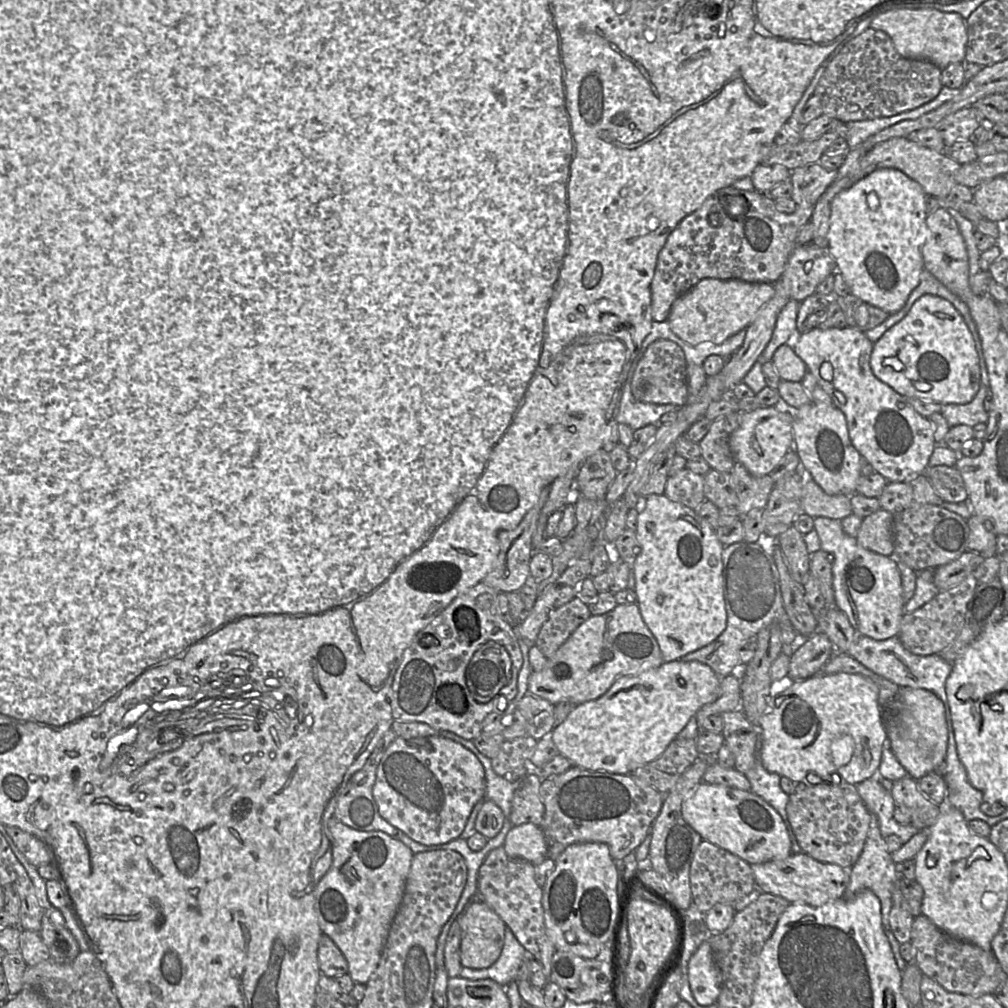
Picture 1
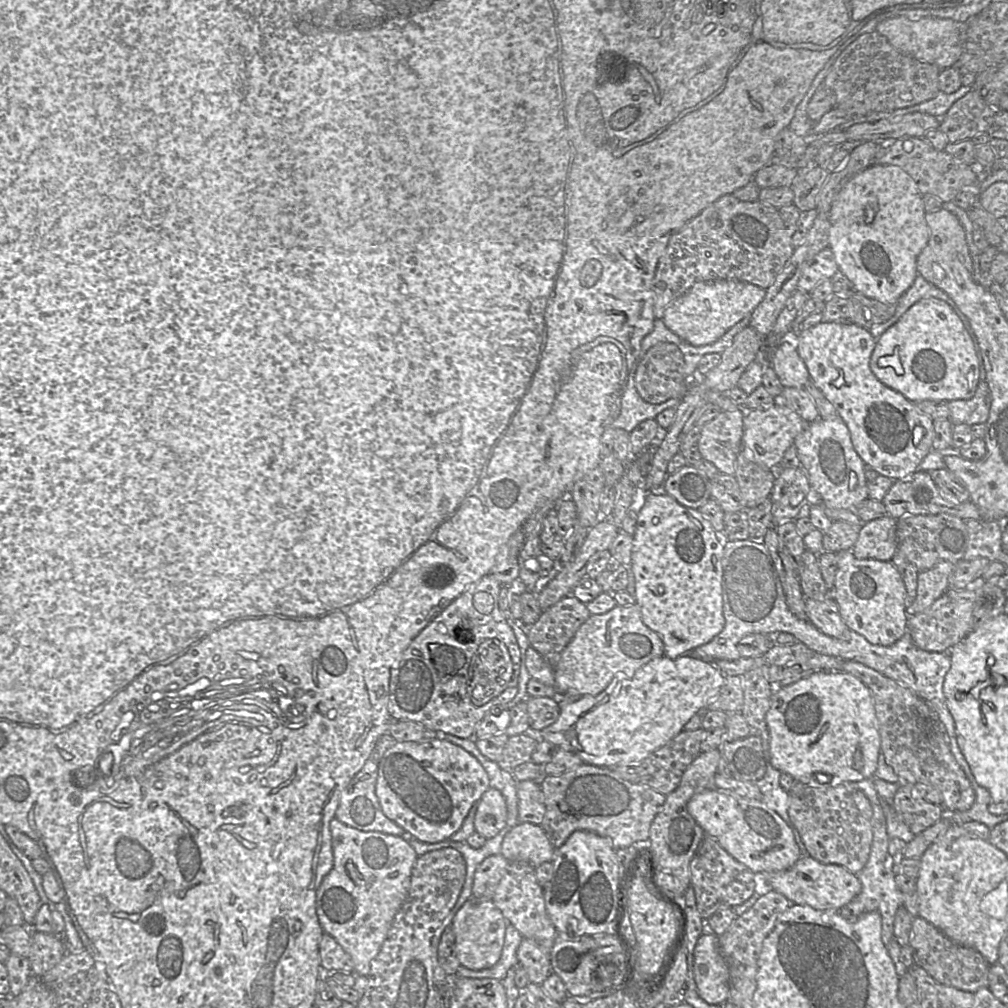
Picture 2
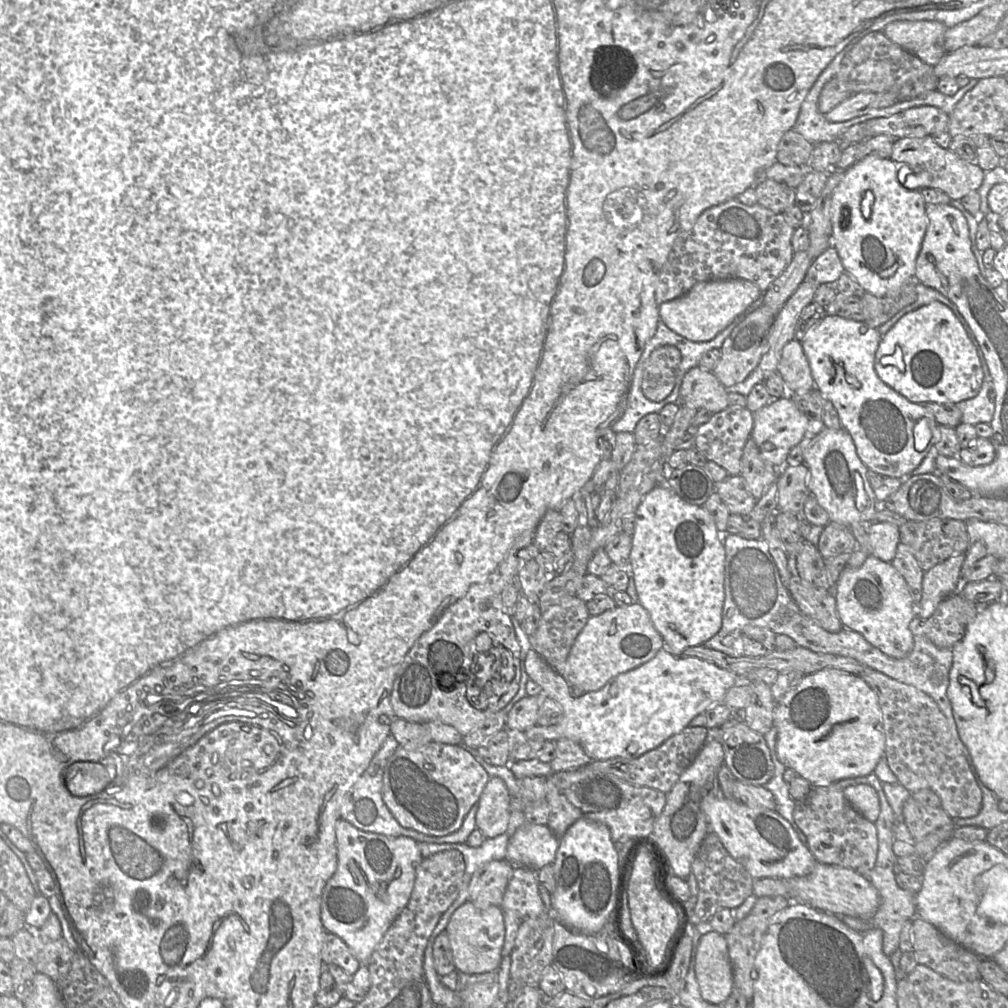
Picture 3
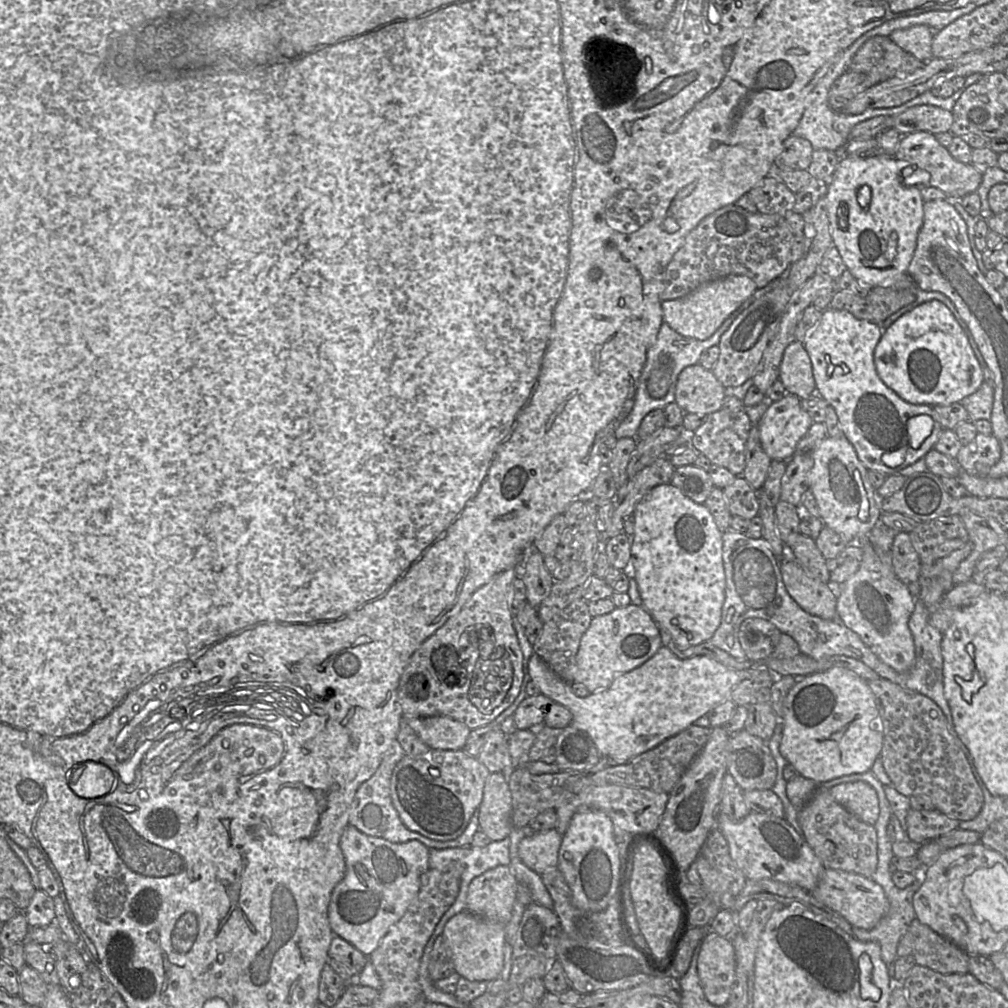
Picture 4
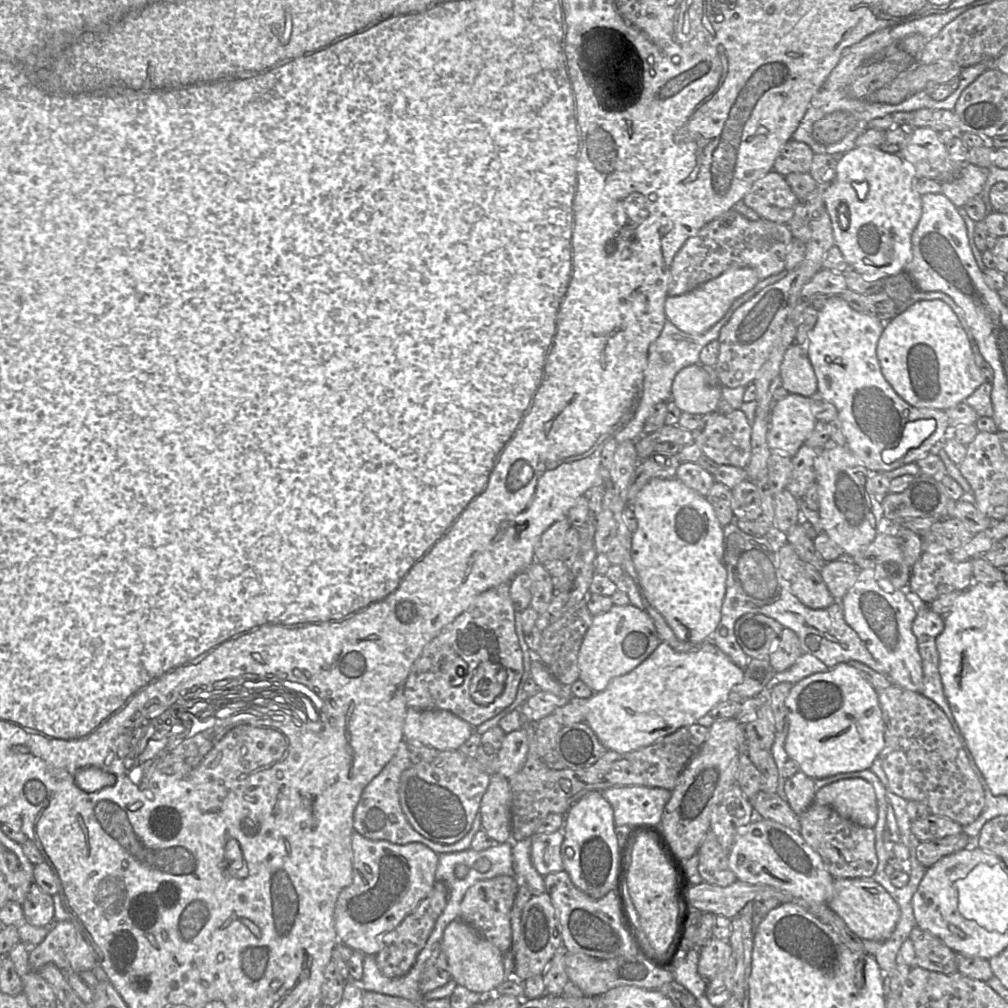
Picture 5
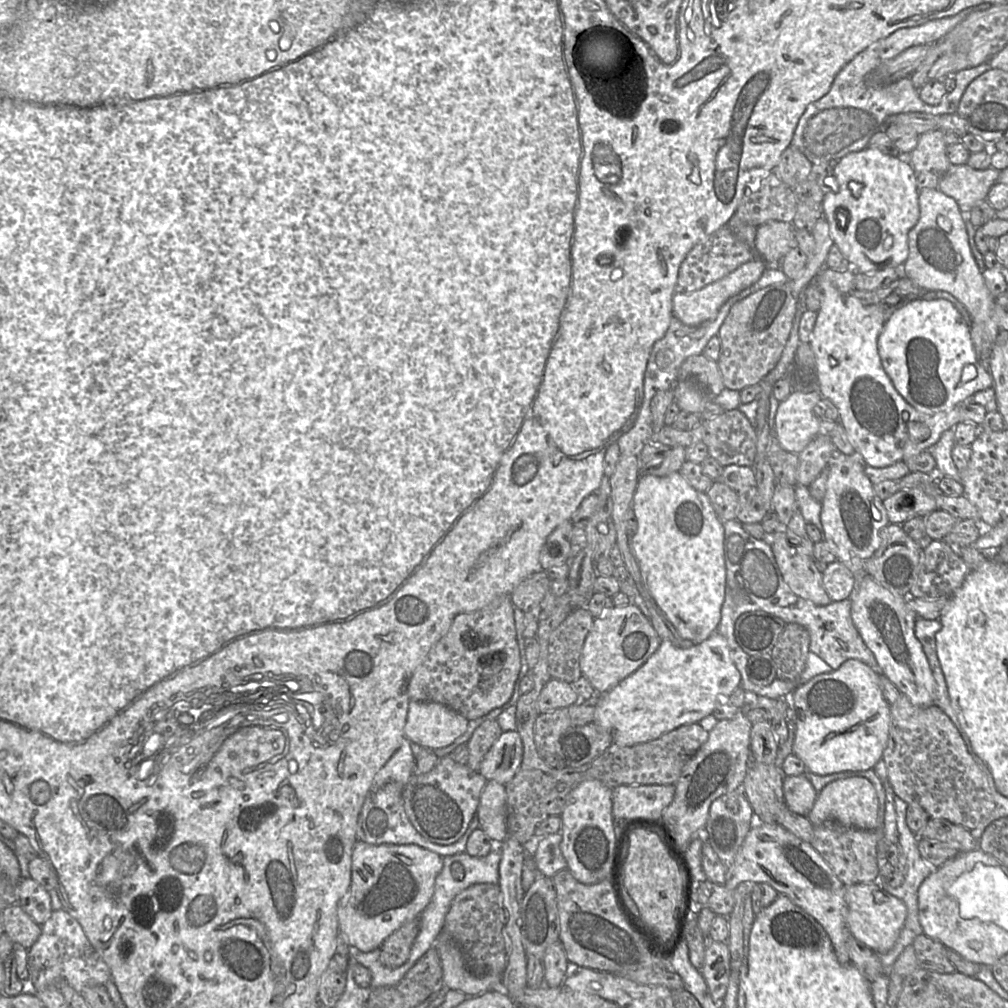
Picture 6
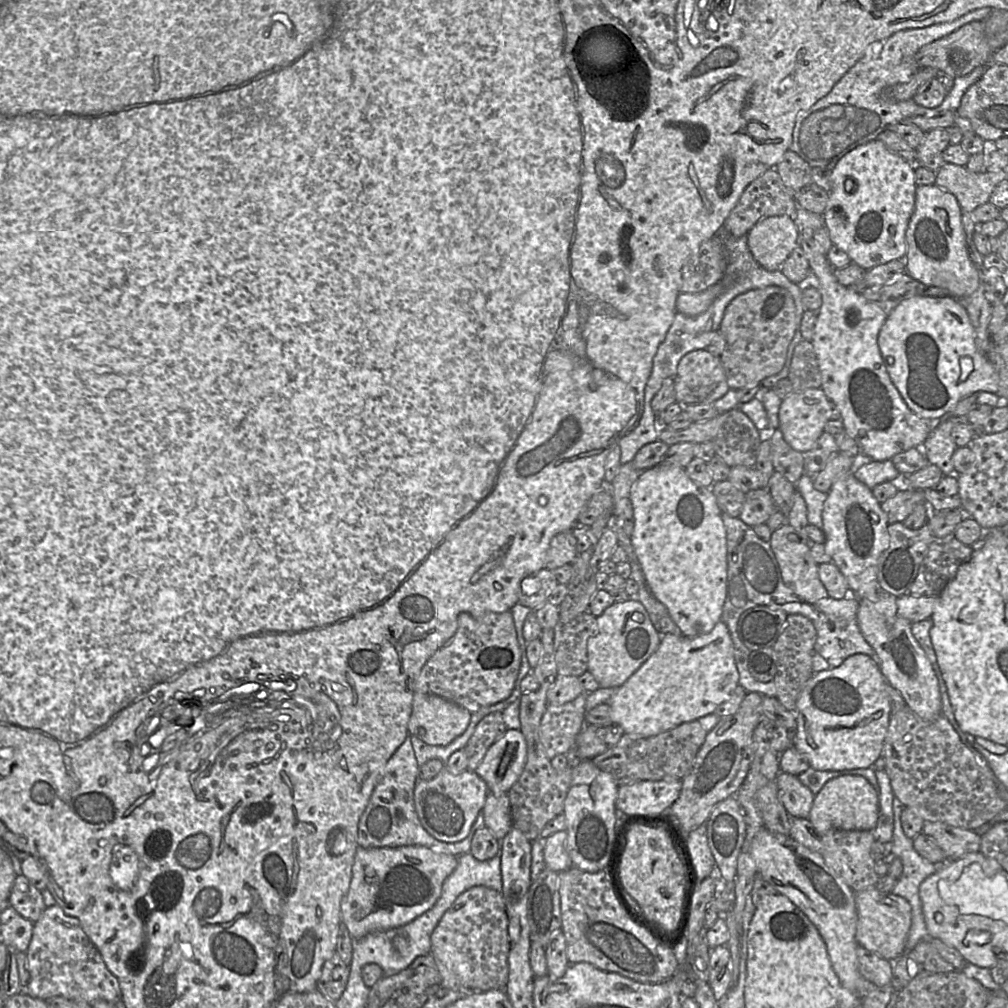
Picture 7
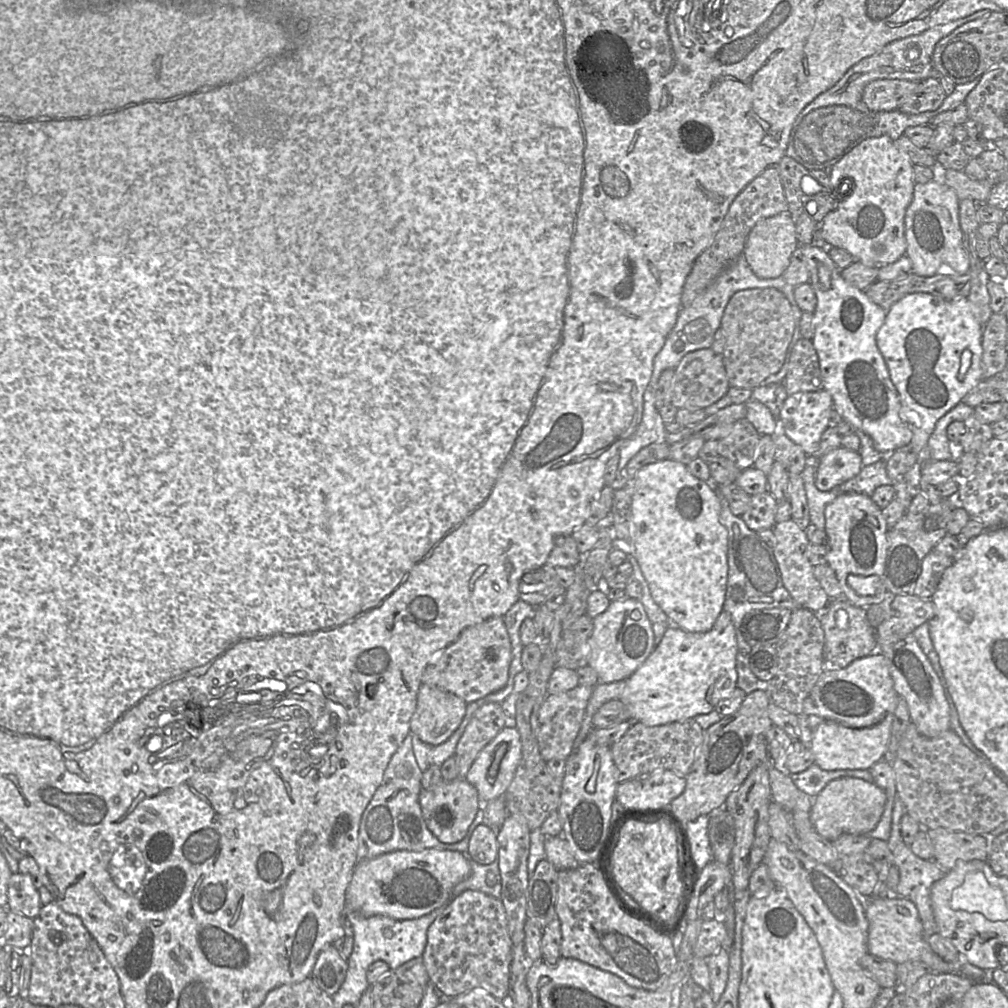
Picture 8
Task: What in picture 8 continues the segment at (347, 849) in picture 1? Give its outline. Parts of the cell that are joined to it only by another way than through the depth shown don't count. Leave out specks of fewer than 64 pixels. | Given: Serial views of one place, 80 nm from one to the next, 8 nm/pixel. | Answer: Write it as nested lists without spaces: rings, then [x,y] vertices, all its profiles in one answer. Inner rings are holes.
[[[427,848],[422,851],[397,850],[365,860],[359,860],[346,890],[346,910],[369,917],[386,915],[396,920],[414,919],[434,909],[446,906],[452,899],[453,888],[471,873],[467,853]]]

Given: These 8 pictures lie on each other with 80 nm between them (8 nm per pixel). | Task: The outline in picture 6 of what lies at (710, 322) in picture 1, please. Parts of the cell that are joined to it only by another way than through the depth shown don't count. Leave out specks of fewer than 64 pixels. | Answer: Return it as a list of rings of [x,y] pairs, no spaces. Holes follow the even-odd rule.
[[[760,257],[745,262],[731,273],[699,290],[693,292],[675,292],[672,299],[673,316],[689,326],[697,326],[716,317],[721,306],[732,296],[753,285],[759,280],[766,268]]]

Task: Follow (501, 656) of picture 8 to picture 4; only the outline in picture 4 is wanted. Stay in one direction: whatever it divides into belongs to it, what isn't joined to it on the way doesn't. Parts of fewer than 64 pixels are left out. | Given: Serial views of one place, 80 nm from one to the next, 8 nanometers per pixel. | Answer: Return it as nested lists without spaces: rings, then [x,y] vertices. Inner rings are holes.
[[[509,568],[493,576],[478,588],[462,609],[425,639],[412,654],[398,686],[399,703],[405,717],[447,716],[463,722],[471,730],[491,723],[517,698],[523,677],[523,653],[510,611],[511,587],[517,569]],[[494,643],[503,646],[513,666],[513,682],[505,698],[489,713],[482,713],[468,698],[471,674],[481,657],[494,651]]]

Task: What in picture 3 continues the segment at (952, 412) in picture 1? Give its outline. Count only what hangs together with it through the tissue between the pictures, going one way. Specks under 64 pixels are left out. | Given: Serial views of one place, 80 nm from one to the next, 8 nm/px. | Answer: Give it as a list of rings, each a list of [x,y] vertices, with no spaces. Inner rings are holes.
[[[983,380],[979,393],[975,397],[956,403],[956,406],[962,413],[962,423],[974,426],[978,423],[990,424],[995,410],[993,384]]]

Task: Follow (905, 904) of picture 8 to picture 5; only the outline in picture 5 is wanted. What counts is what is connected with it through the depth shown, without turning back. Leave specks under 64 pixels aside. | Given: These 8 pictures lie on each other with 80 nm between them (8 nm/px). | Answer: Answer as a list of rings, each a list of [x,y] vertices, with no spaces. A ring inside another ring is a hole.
[[[872,878],[835,879],[828,907],[834,911],[859,938],[884,941],[895,929],[900,909],[888,892]]]

